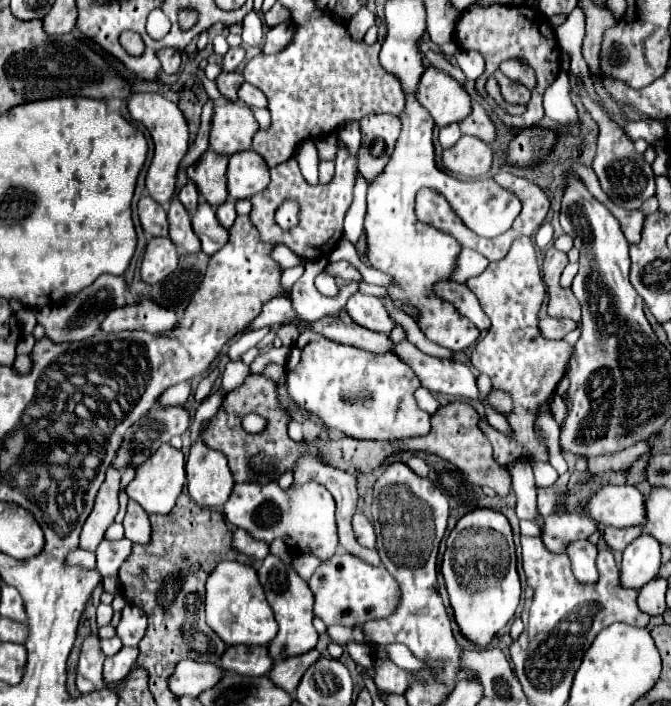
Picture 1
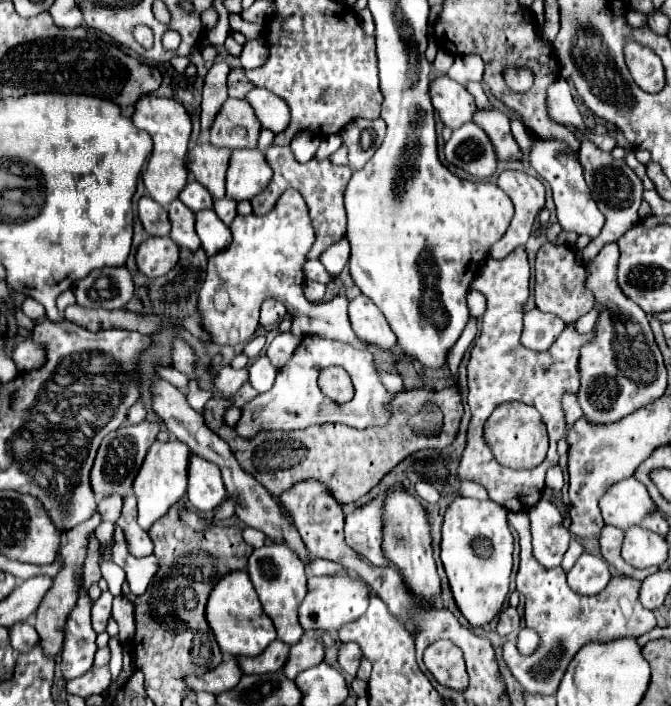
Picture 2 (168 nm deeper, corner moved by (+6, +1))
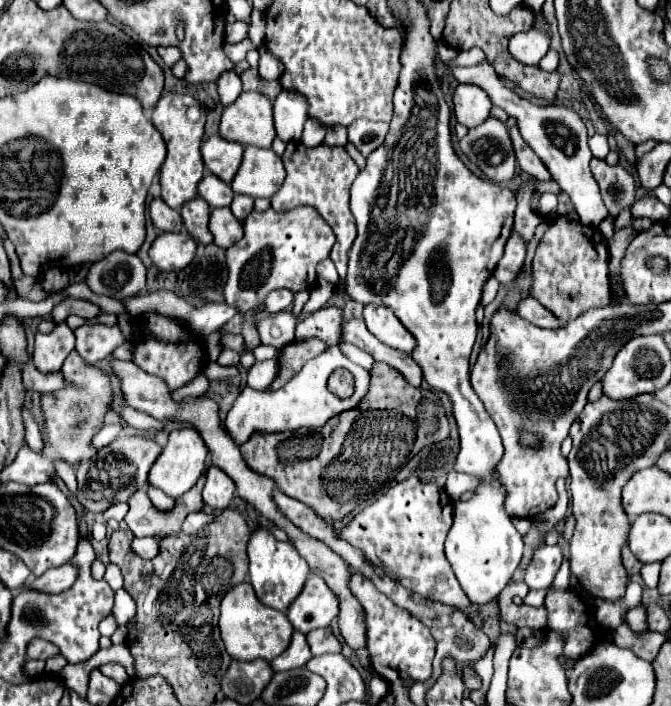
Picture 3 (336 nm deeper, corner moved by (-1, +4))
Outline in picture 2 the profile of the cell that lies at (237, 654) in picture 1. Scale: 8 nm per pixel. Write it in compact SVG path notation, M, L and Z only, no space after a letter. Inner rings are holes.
M277 639L275 643L271 643L271 647L267 647L267 651L263 651L263 655L259 655L259 659L237 659L237 661L241 663L245 675L253 675L253 673L275 673L283 669L287 657L289 645Z

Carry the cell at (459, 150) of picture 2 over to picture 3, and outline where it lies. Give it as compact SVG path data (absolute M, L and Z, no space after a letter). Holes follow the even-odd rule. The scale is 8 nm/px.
M492 116L468 130L460 140L460 150L494 182L506 182L514 176L516 158L508 130Z

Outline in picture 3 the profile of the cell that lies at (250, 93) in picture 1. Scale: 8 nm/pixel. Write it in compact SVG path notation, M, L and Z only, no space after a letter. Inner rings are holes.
M282 90L274 100L274 126L284 142L300 140L304 122L308 120L308 104L302 94L294 90Z

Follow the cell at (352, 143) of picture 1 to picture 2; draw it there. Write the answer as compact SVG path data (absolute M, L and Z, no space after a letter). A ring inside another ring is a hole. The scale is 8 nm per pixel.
M345 237L341 239L341 243L335 243L335 247L329 247L321 255L321 263L325 265L325 269L331 275L331 279L339 277L339 273L343 271L347 259L349 259L349 243L347 243Z

